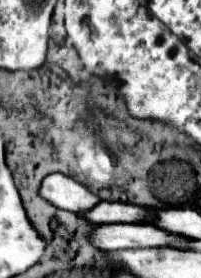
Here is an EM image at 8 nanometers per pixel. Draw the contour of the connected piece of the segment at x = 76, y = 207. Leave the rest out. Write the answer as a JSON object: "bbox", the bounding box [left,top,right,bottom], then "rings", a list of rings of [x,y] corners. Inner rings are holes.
{"bbox":[39,173,99,213],"rings":[[[61,173],[47,175],[41,181],[39,195],[43,199],[47,199],[51,205],[65,209],[65,211],[73,211],[73,213],[79,213],[79,211],[99,203],[99,197],[91,195],[91,191],[85,185],[77,183],[75,179],[71,179],[67,175],[61,175]]]}

